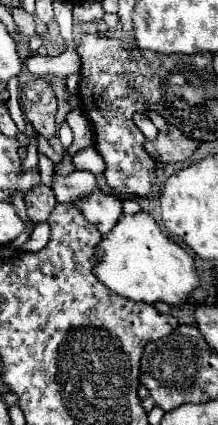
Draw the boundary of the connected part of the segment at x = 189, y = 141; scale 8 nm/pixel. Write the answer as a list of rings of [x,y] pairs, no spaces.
[[[169,126],[167,132],[159,132],[159,136],[153,140],[145,140],[145,148],[153,160],[161,164],[169,162],[183,162],[185,158],[193,156],[201,142],[193,140],[191,136],[185,136],[177,126]]]

